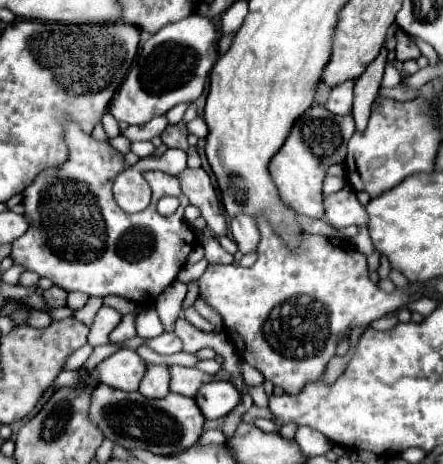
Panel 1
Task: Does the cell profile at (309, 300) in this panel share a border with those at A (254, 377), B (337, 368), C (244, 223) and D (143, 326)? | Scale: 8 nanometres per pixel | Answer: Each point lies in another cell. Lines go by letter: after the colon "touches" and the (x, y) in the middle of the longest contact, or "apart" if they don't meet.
A: touches (254, 366)
B: touches (327, 366)
C: touches (259, 233)
D: apart

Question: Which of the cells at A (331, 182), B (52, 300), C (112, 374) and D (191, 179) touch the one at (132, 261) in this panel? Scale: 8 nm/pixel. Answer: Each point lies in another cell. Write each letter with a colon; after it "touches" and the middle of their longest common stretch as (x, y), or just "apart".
A: apart
B: touches (62, 288)
C: apart
D: touches (182, 191)

